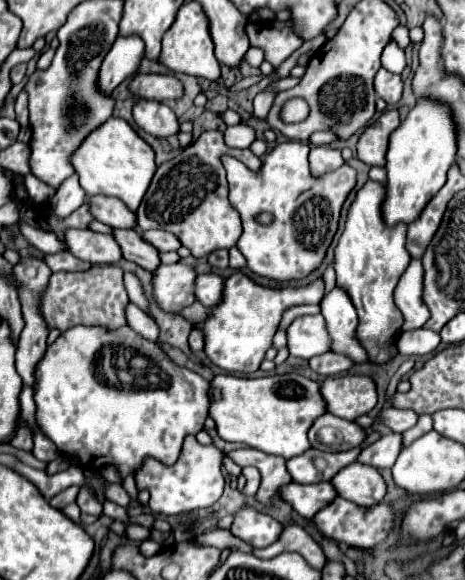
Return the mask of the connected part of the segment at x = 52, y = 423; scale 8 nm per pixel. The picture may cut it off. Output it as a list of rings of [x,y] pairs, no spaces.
[[[80,325],[80,327],[72,327],[70,331],[64,331],[52,345],[48,345],[46,355],[38,363],[34,401],[36,401],[36,421],[38,421],[40,429],[54,441],[54,445],[58,447],[58,451],[62,455],[78,455],[80,461],[84,463],[84,467],[92,469],[92,471],[98,471],[108,463],[114,463],[118,467],[118,471],[122,473],[122,477],[126,477],[128,473],[134,473],[140,467],[140,463],[146,455],[156,457],[166,465],[170,465],[178,459],[184,437],[196,435],[204,427],[204,421],[206,421],[206,415],[210,409],[210,383],[206,379],[202,379],[198,373],[172,363],[170,357],[156,343],[146,341],[144,337],[134,333],[128,325],[120,327],[118,331],[102,331],[102,327],[82,327]]]

